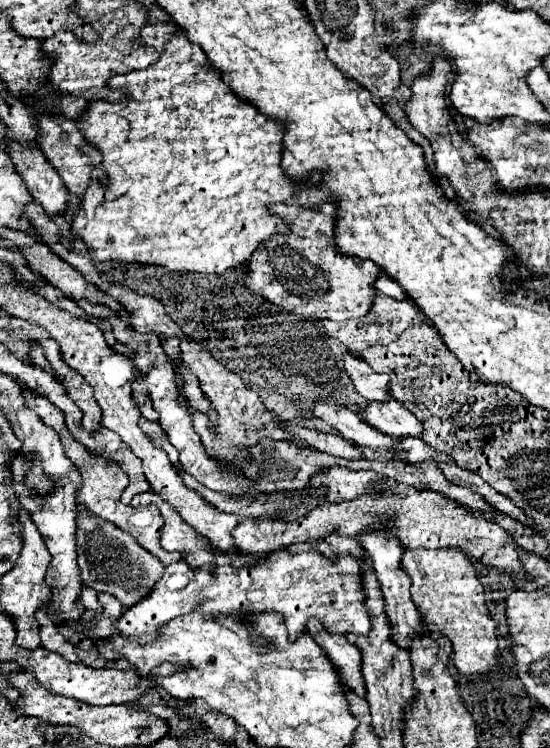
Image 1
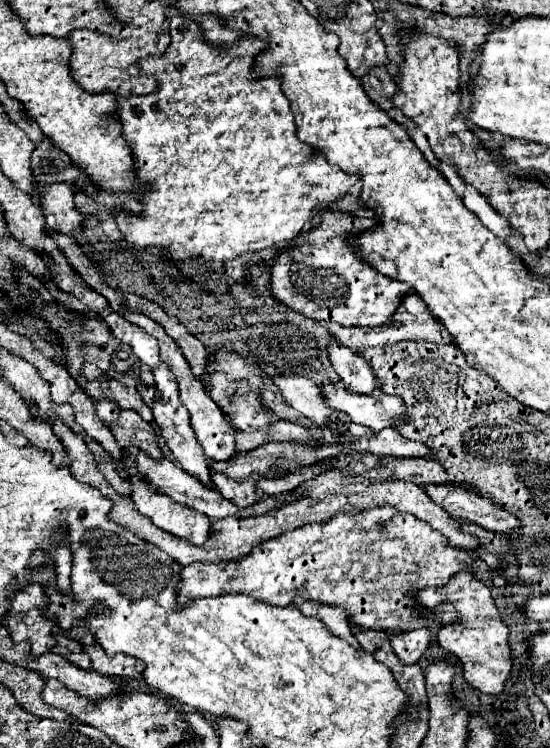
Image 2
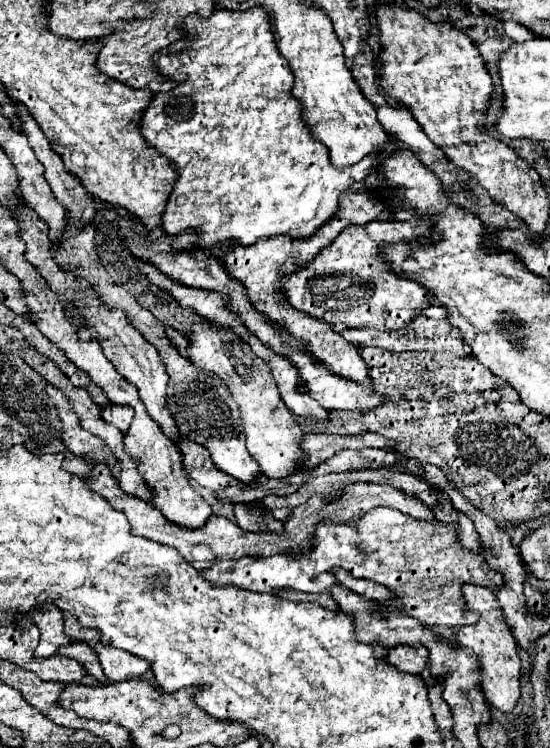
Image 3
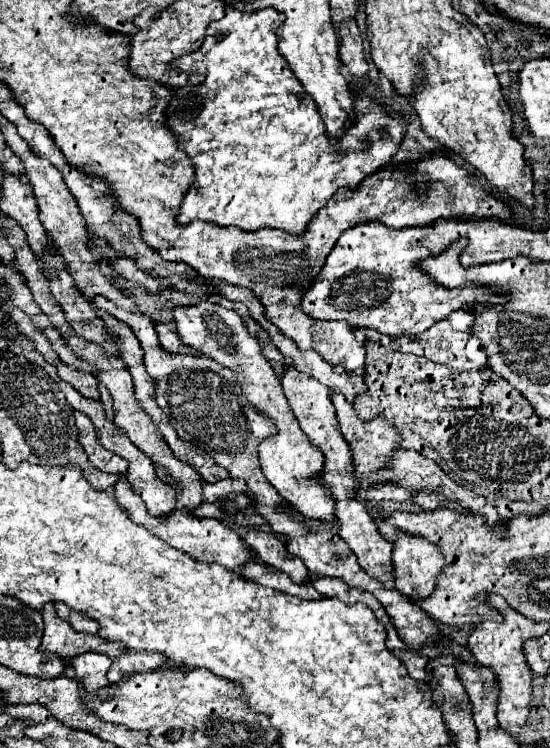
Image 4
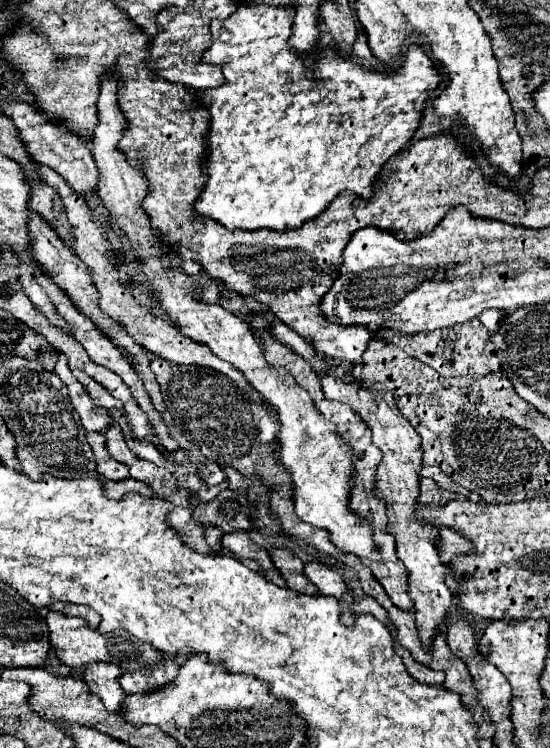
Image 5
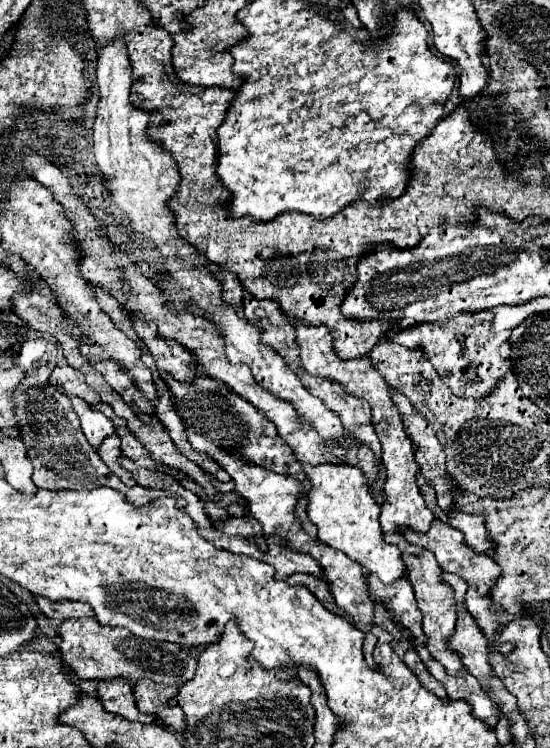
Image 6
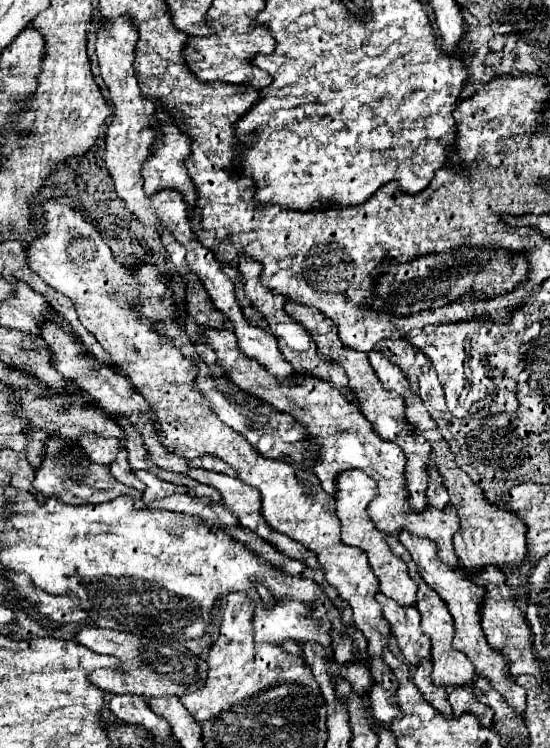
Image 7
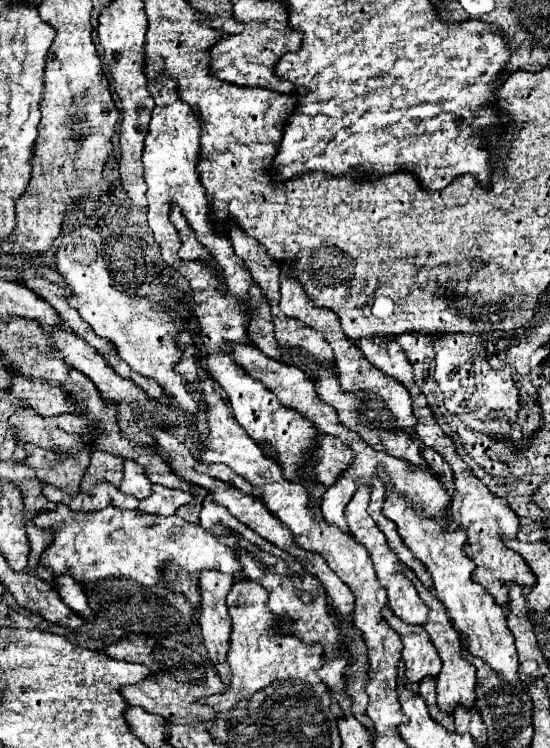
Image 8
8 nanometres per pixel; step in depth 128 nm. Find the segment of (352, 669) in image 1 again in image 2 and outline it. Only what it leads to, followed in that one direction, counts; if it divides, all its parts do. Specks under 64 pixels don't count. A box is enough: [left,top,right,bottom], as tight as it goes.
[296,598,360,648]

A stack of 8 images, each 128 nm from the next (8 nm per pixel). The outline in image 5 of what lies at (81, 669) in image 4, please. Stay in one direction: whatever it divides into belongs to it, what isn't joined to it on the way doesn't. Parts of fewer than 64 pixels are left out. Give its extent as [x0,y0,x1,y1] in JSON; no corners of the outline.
[82,664,126,712]

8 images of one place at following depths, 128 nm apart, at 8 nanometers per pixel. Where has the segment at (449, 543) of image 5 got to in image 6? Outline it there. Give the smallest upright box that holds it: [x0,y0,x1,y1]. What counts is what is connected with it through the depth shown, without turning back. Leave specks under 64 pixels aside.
[402,522,500,644]

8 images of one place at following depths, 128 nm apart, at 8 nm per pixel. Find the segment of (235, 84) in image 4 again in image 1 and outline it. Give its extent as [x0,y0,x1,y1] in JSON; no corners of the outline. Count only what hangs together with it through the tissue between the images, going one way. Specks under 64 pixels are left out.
[70,20,300,274]

